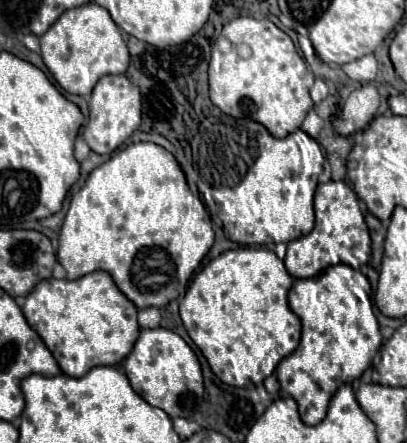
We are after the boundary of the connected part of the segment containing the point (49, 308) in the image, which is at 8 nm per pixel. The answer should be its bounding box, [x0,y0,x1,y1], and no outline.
[23,270,137,376]

